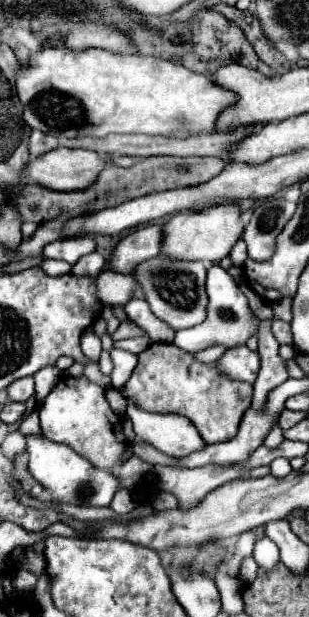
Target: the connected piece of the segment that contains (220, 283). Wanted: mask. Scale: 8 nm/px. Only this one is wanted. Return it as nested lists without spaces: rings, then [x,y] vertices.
[[[218,264],[208,268],[208,280],[206,280],[206,290],[208,290],[208,316],[202,324],[186,330],[178,330],[174,344],[186,352],[198,352],[204,348],[210,348],[214,344],[222,344],[228,350],[236,346],[244,346],[250,336],[256,334],[260,320],[252,314],[246,296],[238,288],[236,280]]]

